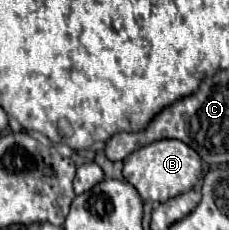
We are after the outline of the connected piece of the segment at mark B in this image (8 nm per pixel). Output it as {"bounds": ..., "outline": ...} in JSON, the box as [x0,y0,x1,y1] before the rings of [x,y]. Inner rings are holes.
{"bounds":[124,139,202,203],"outline":[[[162,139],[140,147],[124,159],[124,179],[136,187],[140,197],[148,203],[168,201],[180,193],[190,191],[202,177],[202,161],[198,153],[178,139]]]}

